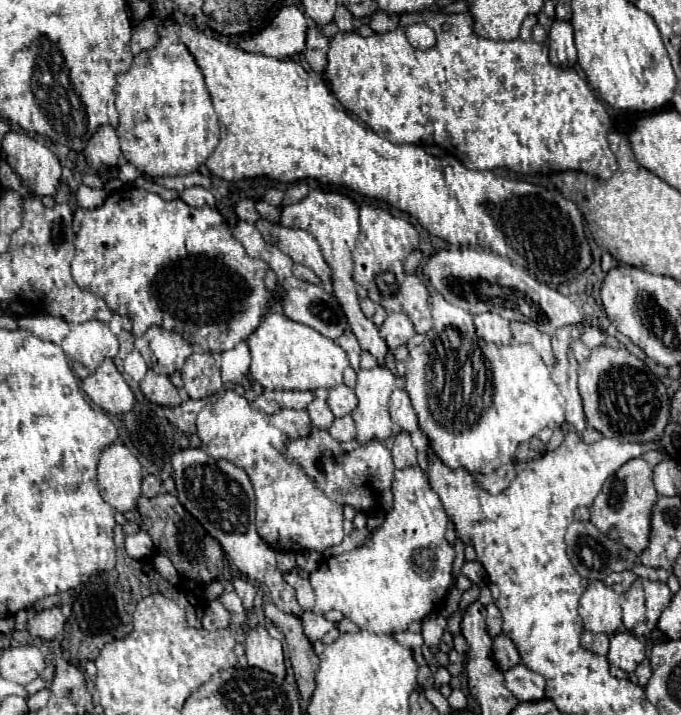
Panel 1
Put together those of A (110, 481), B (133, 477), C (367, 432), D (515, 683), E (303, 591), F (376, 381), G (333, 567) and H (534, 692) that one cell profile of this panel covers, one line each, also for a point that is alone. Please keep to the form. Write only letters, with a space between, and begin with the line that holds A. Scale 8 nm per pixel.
A B
C F
D H
E
G

